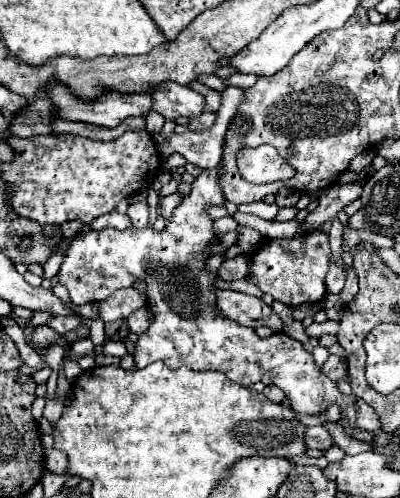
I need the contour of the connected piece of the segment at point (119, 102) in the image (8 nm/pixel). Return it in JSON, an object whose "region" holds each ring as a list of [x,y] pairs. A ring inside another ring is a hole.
{"region":[[[57,82],[51,84],[49,98],[57,106],[59,118],[89,122],[103,128],[115,128],[125,118],[143,116],[153,110],[151,94],[103,94],[103,98],[83,102]]]}

